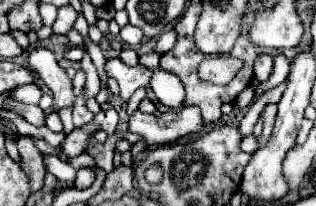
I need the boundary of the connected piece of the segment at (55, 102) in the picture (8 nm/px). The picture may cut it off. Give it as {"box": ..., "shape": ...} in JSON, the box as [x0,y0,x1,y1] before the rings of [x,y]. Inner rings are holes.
{"box":[28,47,74,111],"shape":[[[44,47],[32,49],[28,53],[28,61],[32,71],[38,73],[38,77],[48,85],[52,91],[52,109],[62,111],[66,107],[74,105],[74,91],[72,91],[72,81],[66,75],[66,71],[58,65],[56,55]]]}

